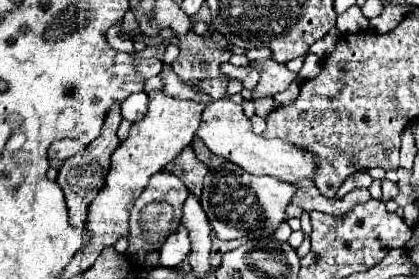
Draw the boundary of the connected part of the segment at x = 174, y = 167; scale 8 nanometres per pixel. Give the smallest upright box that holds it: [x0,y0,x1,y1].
[162,146,208,198]

